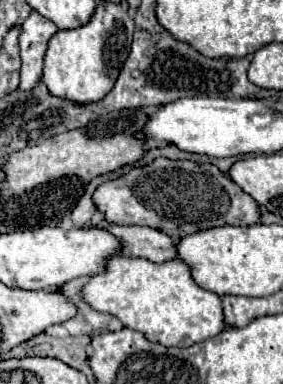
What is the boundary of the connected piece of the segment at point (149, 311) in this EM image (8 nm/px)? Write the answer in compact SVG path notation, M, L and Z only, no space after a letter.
M117 256L109 262L107 272L91 276L83 288L83 298L95 310L117 316L123 326L139 330L163 346L191 346L221 334L225 328L221 296L201 288L183 260L155 264L145 258Z

